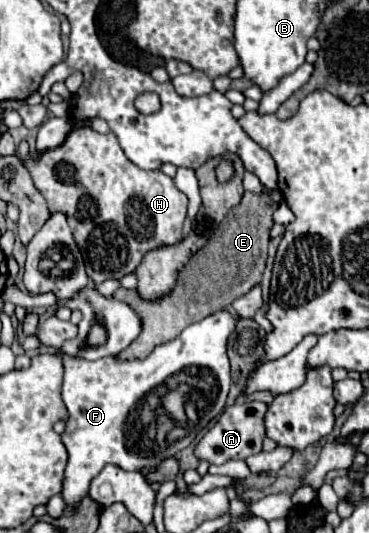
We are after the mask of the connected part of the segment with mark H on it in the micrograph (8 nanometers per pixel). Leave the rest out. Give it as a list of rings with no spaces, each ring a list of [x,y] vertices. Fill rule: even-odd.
[[[82,126],[82,128],[74,128],[66,136],[64,144],[60,144],[58,148],[42,152],[40,158],[38,154],[36,156],[30,154],[26,142],[18,144],[16,156],[30,170],[36,188],[42,192],[42,196],[48,202],[48,208],[52,212],[60,210],[66,214],[74,240],[86,262],[86,274],[88,278],[92,278],[94,284],[100,284],[108,278],[122,278],[124,274],[134,272],[138,262],[142,260],[142,254],[146,254],[154,246],[174,244],[182,238],[188,198],[174,186],[172,178],[168,178],[164,172],[142,170],[136,164],[132,164],[124,156],[112,132],[98,134],[90,126]]]

